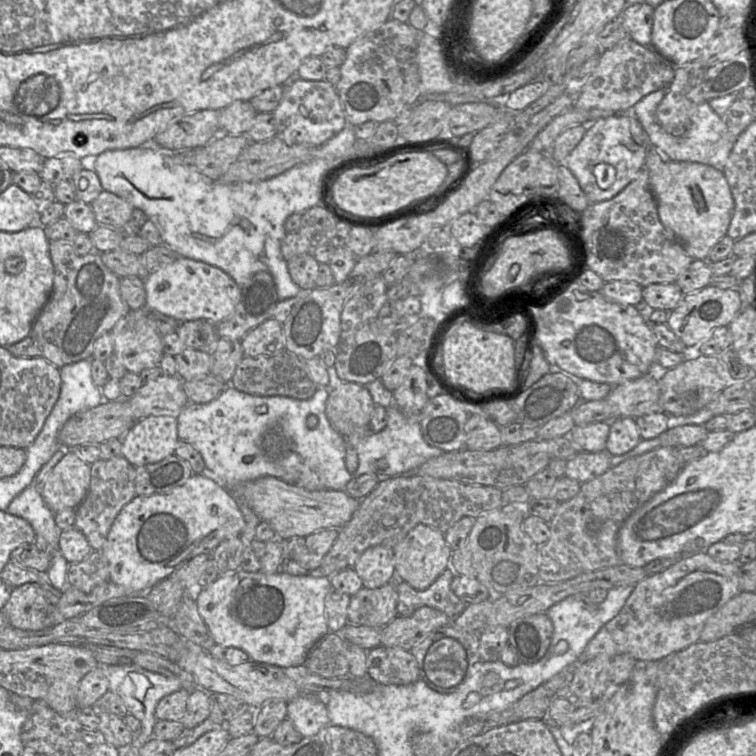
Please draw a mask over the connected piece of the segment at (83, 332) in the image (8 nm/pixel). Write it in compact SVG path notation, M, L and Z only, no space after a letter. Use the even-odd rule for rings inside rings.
M49 241L49 254L54 266L50 296L23 340L3 346L17 357L43 358L58 368L91 360L96 340L109 333L130 308L122 300L120 277L103 263L101 253L78 255L72 243Z

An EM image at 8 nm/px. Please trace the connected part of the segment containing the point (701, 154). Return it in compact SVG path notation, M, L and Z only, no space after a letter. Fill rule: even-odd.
M666 89L652 92L637 102L631 109L632 115L639 121L647 133L650 143L668 160L678 162L696 162L712 166L723 172L736 138L731 137L723 118L716 114L708 102L699 105L694 120L683 135L671 135L661 130L654 119L654 111L666 95Z

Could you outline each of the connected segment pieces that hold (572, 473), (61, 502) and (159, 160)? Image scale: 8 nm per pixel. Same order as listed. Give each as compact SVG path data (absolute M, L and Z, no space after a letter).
M606 451L578 452L566 461L565 476L580 483L590 481L611 467L611 457Z
M67 451L46 476L39 491L52 512L75 510L87 495L90 478L90 464Z
M347 125L327 142L317 146L316 158L258 182L225 184L218 180L209 180L194 166L178 163L171 157L146 147L105 151L96 156L94 172L104 191L123 198L147 215L148 220L159 229L162 244L182 257L219 267L237 284L245 284L248 278L257 272L267 272L274 280L277 296L281 301L296 297L302 291L292 280L287 261L280 250L281 240L286 234L285 220L294 213L303 213L312 207L332 207L331 191L337 174L349 160L360 157L360 155L351 155L351 147L356 139L354 126Z

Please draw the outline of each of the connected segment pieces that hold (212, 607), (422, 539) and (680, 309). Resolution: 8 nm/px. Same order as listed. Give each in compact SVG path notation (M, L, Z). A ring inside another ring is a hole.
M240 569L223 573L208 587L195 591L195 601L216 645L239 648L248 654L249 661L287 668L304 665L313 646L330 633L325 599L332 589L329 578L316 573L289 575L279 571L267 574Z
M419 524L410 530L393 549L395 579L407 583L422 591L429 588L434 581L449 568L450 549L444 533L430 526Z
M709 285L684 295L680 303L670 311L666 324L688 349L697 349L715 328L728 326L743 308L744 296L738 289L720 289Z

